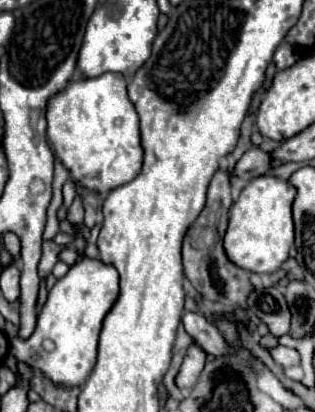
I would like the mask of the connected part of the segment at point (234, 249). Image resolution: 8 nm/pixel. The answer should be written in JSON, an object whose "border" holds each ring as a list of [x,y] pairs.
{"border":[[[273,175],[251,179],[229,211],[229,223],[223,237],[223,247],[229,261],[251,273],[275,273],[289,257],[293,245],[291,203],[295,187]]]}

